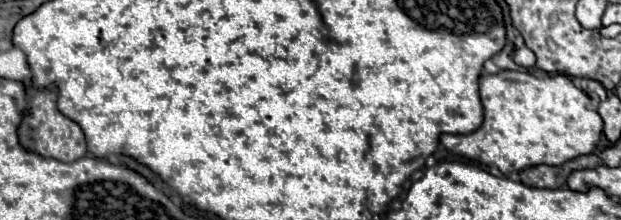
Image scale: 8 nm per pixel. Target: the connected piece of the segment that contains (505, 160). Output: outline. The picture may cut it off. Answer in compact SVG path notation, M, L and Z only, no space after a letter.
M500 70L498 74L482 74L480 76L480 96L484 104L484 122L472 134L442 134L440 142L446 150L476 160L484 166L496 166L502 174L506 172L520 172L530 166L550 164L560 166L572 158L592 154L604 130L604 122L596 110L590 106L590 96L574 86L574 82L566 74L546 74L546 76L532 76L530 72L512 72Z

